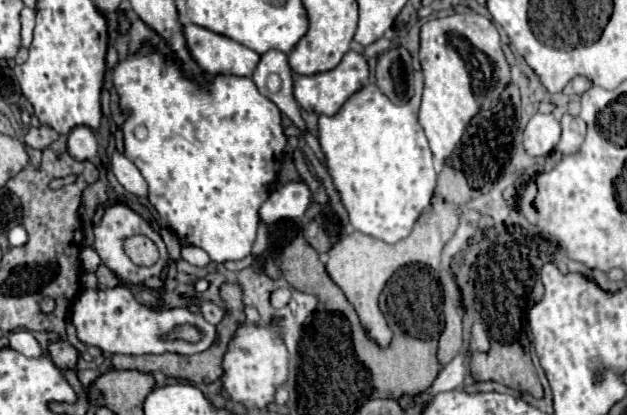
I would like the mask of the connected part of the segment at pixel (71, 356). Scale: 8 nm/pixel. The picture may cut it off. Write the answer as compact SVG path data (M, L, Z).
M68 343L68 351L58 351L58 355L52 355L54 363L62 369L74 369L76 367L76 361L78 361L78 353L76 349Z

